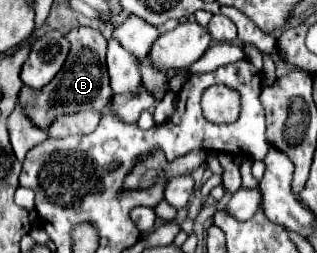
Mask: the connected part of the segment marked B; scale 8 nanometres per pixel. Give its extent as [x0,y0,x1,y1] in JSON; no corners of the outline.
[19,27,113,129]

